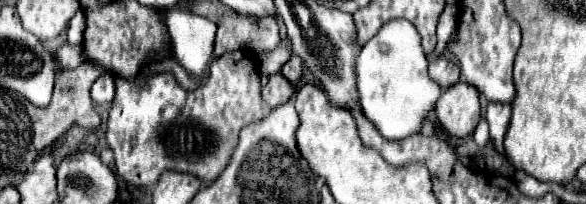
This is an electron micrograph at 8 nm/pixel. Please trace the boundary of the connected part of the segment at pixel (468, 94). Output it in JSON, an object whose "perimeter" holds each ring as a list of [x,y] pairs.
{"perimeter":[[[458,82],[444,90],[436,102],[436,118],[448,136],[470,136],[480,120],[478,90],[468,82]]]}

